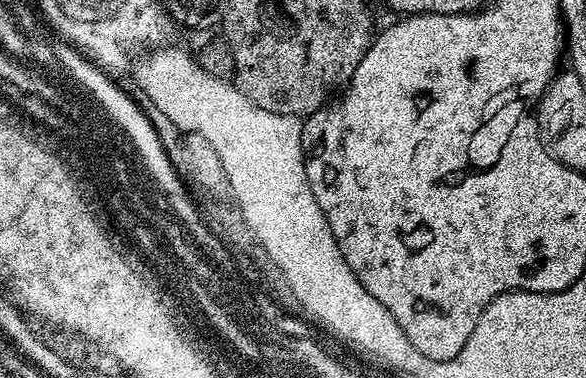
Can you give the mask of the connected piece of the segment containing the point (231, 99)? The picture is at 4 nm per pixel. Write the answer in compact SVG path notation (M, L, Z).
M163 45L158 50L167 53L167 73L175 73L175 85L183 85L183 105L169 117L173 117L173 121L175 117L183 117L183 121L191 117L195 121L192 130L202 132L218 147L227 171L230 171L232 183L239 192L239 199L243 202L243 210L247 211L247 216L253 217L259 238L263 239L271 255L287 271L295 289L301 291L303 300L313 303L315 311L331 311L331 315L327 313L327 321L339 321L339 327L351 327L351 335L367 335L367 341L371 343L387 343L387 355L425 357L425 353L417 353L417 349L413 349L413 341L405 337L401 325L397 325L389 309L385 309L385 305L381 305L381 301L377 301L377 297L373 297L373 293L369 293L365 285L357 281L353 269L349 269L307 180L300 116L269 113L269 109L253 105L253 101L241 94L234 82L205 73L192 54L190 56L175 45Z

